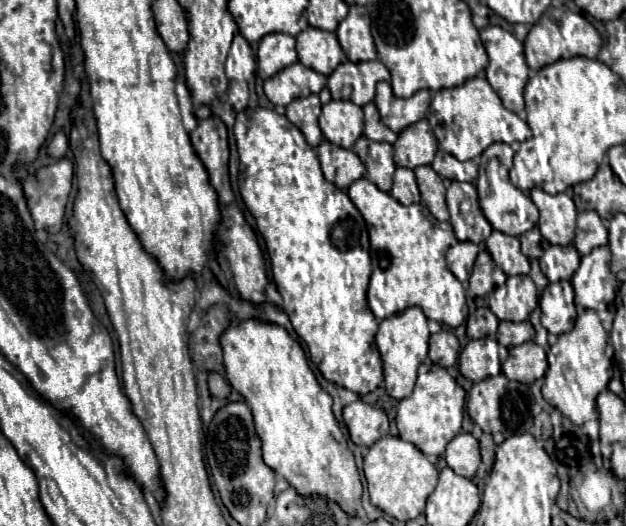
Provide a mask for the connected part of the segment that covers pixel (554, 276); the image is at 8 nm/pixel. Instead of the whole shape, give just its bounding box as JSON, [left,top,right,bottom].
[540,245,581,283]

